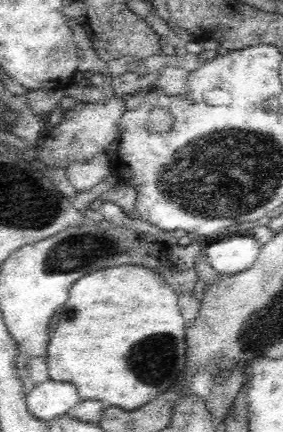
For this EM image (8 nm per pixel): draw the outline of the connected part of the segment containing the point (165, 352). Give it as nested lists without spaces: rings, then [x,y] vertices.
[[[122,264],[122,266],[114,266],[114,268],[102,268],[98,272],[90,272],[82,278],[78,278],[72,288],[70,288],[70,296],[66,300],[66,304],[62,306],[60,312],[60,322],[50,338],[47,346],[48,375],[49,380],[61,382],[72,382],[74,387],[78,389],[78,396],[82,401],[99,401],[105,406],[115,406],[123,408],[127,411],[136,410],[143,404],[150,402],[156,398],[161,392],[166,392],[170,388],[180,389],[182,392],[189,392],[186,377],[186,358],[187,350],[185,332],[187,326],[184,324],[182,313],[178,304],[179,294],[168,284],[168,281],[154,269],[146,268],[146,266],[137,264]]]

